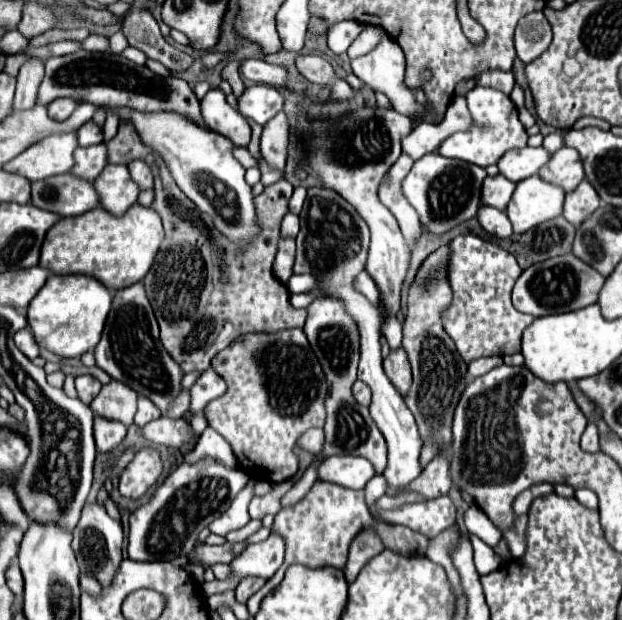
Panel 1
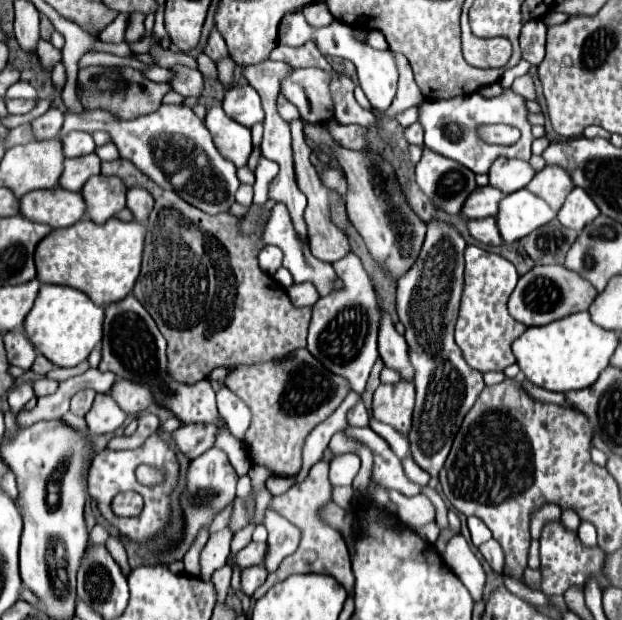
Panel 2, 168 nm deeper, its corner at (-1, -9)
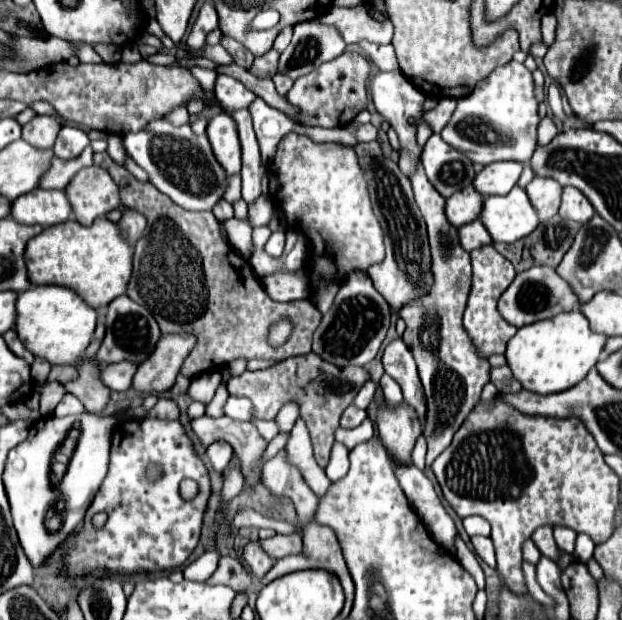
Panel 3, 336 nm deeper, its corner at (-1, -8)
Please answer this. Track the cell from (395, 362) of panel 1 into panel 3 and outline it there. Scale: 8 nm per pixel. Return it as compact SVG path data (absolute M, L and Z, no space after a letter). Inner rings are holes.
M385 400L377 408L375 418L377 434L389 454L401 464L411 464L411 450L415 446L415 440L421 436L421 422L417 418L417 412L411 406L397 406L397 410L387 408Z

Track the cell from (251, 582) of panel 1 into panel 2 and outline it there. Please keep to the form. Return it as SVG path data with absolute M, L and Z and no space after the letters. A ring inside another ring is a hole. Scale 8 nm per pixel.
M251 565L241 573L241 585L243 585L243 593L245 595L253 595L253 591L265 583L267 579L267 569L263 565Z

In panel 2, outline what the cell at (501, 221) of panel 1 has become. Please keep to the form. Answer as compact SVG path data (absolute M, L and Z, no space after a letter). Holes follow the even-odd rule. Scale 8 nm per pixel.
M493 217L471 219L471 221L467 221L467 229L469 229L473 239L477 239L477 241L481 241L485 245L501 245L503 243Z

